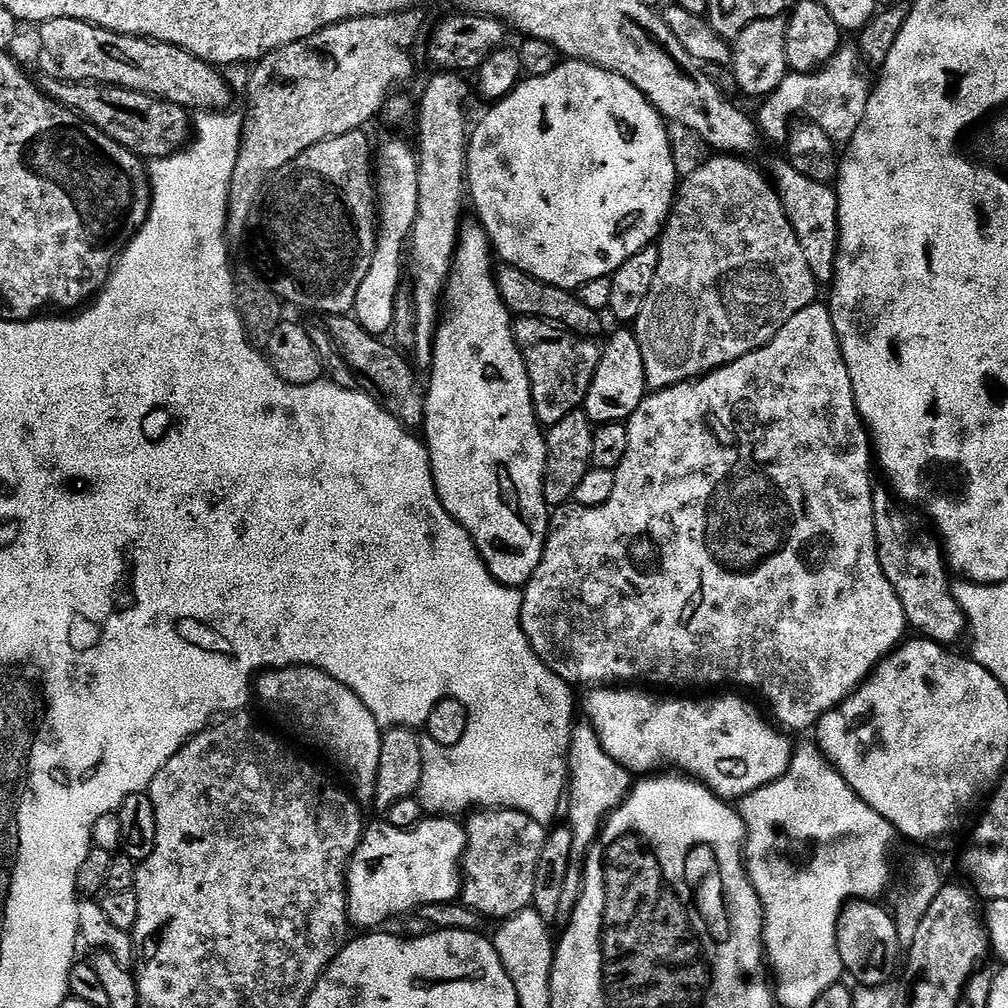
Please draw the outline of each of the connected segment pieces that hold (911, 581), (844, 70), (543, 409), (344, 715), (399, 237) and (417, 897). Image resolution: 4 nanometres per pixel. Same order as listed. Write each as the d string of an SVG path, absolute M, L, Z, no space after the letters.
M877 487L872 494L876 549L882 570L902 602L909 625L913 629L917 628L921 637L952 646L963 632L965 635L966 617L950 591L950 568L941 541L927 527L919 528L902 513L892 512L893 497L889 489L884 488Z
M842 46L823 68L785 76L784 81L761 103L764 105L760 108L758 124L763 135L765 132L770 139L783 141L789 135L792 115L808 112L807 119L822 129L833 142L851 140L854 130L858 130L862 122L862 114L866 114L870 80L864 77L864 68L866 64L859 47Z
M520 318L515 321L516 344L524 355L530 378L536 421L550 429L583 405L590 382L600 361L601 345L596 340L571 332L544 319Z
M297 666L265 671L255 681L254 696L282 727L325 752L356 787L355 795L361 801L375 797L382 729L350 689L318 668Z
M384 140L374 152L374 187L378 197L378 231L376 249L370 262L370 271L362 286L354 318L371 336L380 338L392 328L396 320L396 295L400 292L400 267L406 264L406 245L418 214L418 174L420 162L417 153L404 140Z
M425 818L413 828L395 828L393 824L381 822L365 827L364 837L354 850L348 864L346 887L348 890L348 918L356 930L376 930L391 916L415 913L427 904L450 904L462 892L462 861L468 845L468 832L456 818Z

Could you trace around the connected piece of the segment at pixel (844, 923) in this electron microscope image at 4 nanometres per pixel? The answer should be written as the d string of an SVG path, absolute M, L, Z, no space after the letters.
M858 900L849 902L844 909L840 911L840 917L836 923L836 951L838 953L839 963L857 980L858 985L867 986L869 989L877 989L885 983L892 972L892 967L896 964L896 948L900 944L898 930L896 929L893 917L880 909L881 905L867 900Z

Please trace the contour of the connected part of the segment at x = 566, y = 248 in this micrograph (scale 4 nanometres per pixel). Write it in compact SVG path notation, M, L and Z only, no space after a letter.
M565 59L554 70L550 70L550 74L521 79L503 100L495 101L489 108L492 109L477 124L475 121L470 132L466 192L470 197L471 207L473 204L480 215L480 227L488 233L488 238L492 241L495 255L499 259L501 256L507 267L517 268L549 288L578 290L586 282L594 282L603 276L611 277L618 266L622 266L622 262L638 254L638 250L653 243L663 232L678 191L678 160L672 154L672 142L668 138L669 125L648 97L640 93L629 80L607 68L600 68L597 64Z

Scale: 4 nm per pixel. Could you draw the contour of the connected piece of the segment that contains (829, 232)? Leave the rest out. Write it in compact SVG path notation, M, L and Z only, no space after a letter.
M780 164L774 175L774 187L784 207L786 218L802 246L802 255L806 257L806 266L814 274L817 285L831 285L836 274L836 249L840 243L838 226L838 202L835 191L808 176L803 176L792 164Z

